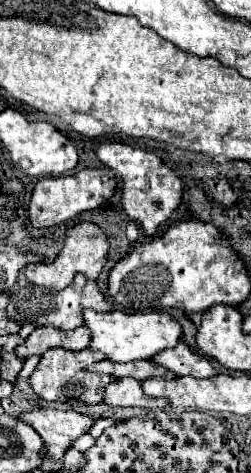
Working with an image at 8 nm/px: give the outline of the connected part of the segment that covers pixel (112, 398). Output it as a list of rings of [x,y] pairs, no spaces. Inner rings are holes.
[[[120,378],[112,382],[104,394],[104,404],[111,407],[131,407],[135,404],[142,404],[138,408],[166,408],[168,400],[166,398],[152,398],[144,394],[142,382],[136,378]]]

